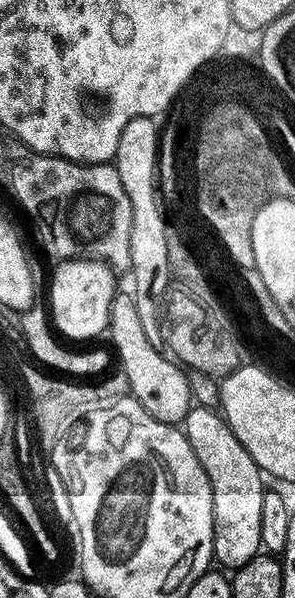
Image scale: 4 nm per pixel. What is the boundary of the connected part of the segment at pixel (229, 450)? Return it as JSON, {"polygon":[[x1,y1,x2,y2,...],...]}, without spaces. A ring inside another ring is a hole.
{"polygon":[[194,405,183,423,183,429,195,456,199,456,199,464,203,464,211,484,213,557,218,563,221,561,226,566,226,571,235,572,262,549,259,528,261,509,266,496,266,491,261,490,262,471,258,470,247,448,243,448,235,432,231,432,229,423,217,410]]}

